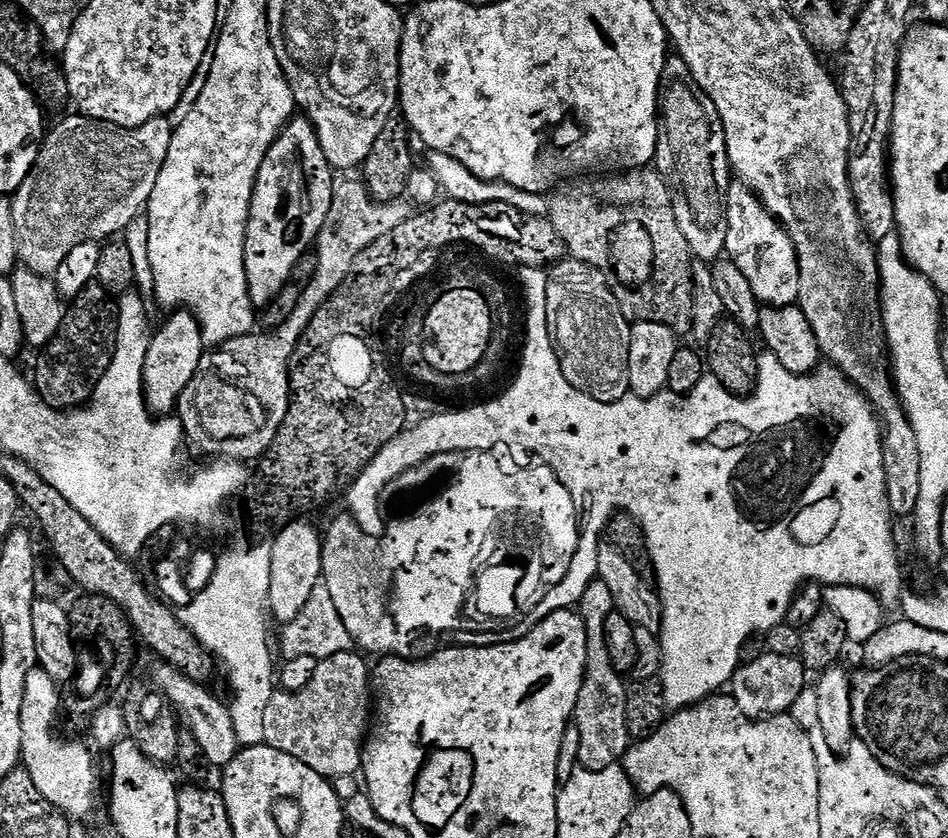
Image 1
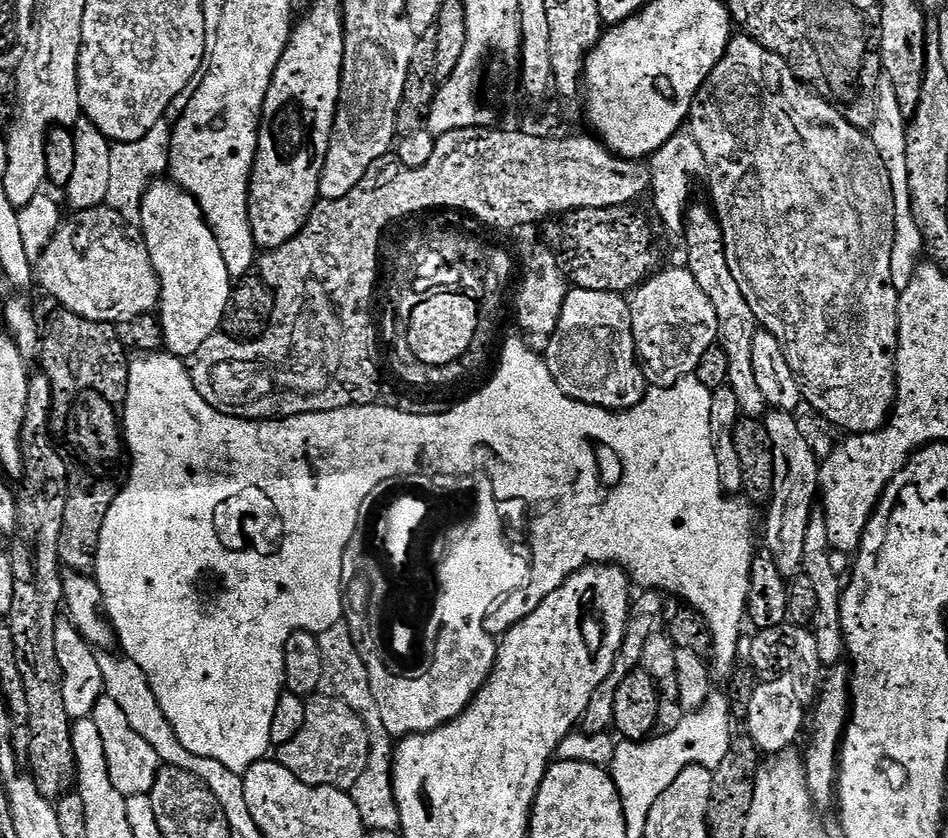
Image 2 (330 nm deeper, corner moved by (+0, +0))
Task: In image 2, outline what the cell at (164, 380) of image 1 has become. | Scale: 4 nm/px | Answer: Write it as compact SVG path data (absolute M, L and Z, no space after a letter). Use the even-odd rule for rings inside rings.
M160 178L148 189L140 203L140 224L144 226L142 239L154 262L156 276L160 279L162 299L158 319L164 331L164 348L171 355L190 358L206 342L206 338L221 331L224 315L232 297L234 278L222 256L222 246L214 230L204 218L200 204L188 191L168 178Z

